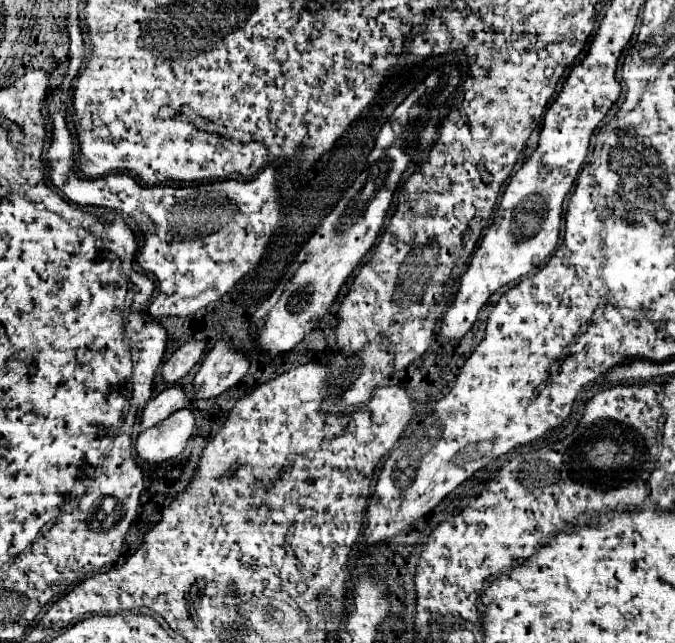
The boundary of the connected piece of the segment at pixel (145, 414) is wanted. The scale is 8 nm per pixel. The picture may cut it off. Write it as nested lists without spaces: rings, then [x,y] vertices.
[[[172,384],[168,386],[164,392],[160,392],[158,396],[154,396],[142,410],[142,424],[140,428],[150,428],[154,424],[158,424],[160,420],[168,418],[172,412],[184,408],[188,402],[186,392],[180,384]]]

